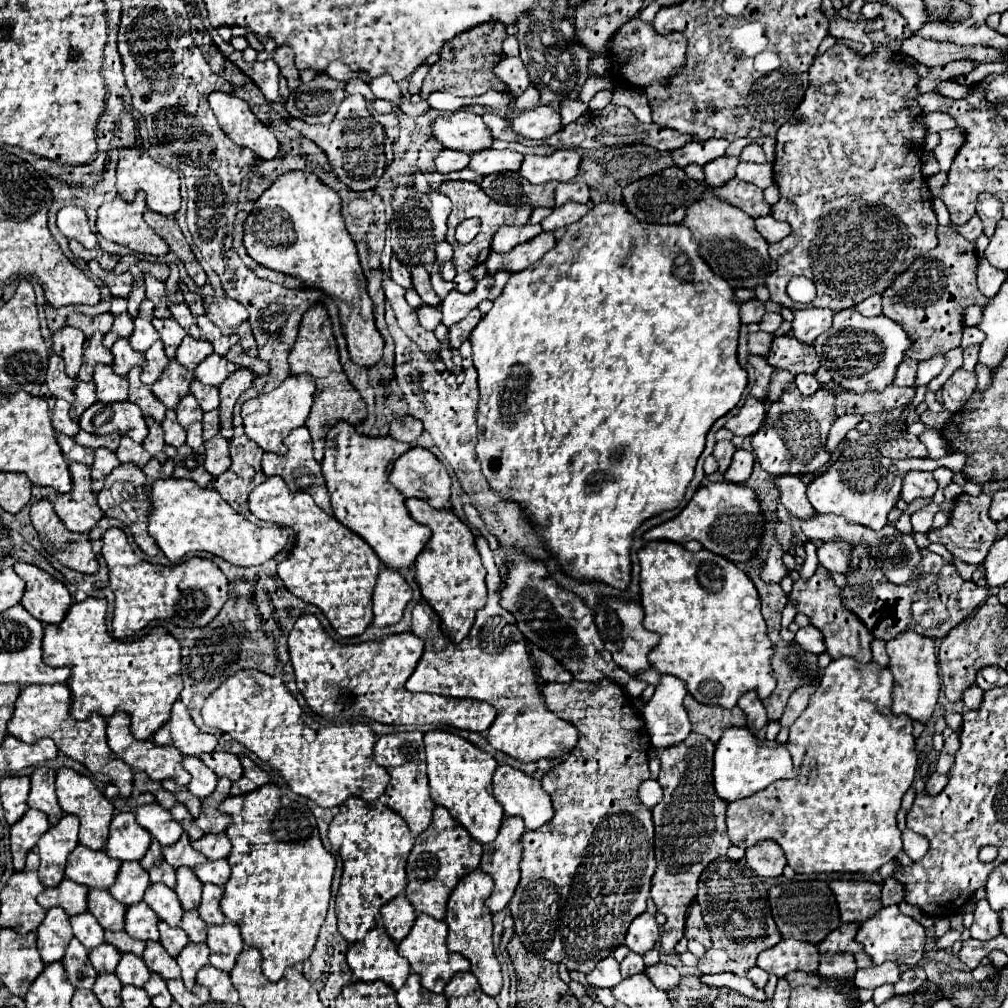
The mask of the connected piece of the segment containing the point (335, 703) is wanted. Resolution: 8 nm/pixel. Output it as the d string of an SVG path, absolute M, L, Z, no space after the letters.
M302 614L288 636L288 646L302 696L312 712L326 720L334 722L350 716L366 716L392 726L446 724L460 730L486 732L496 718L494 706L480 700L414 694L404 688L424 652L424 640L414 634L394 634L362 644L338 644L326 634L314 614Z

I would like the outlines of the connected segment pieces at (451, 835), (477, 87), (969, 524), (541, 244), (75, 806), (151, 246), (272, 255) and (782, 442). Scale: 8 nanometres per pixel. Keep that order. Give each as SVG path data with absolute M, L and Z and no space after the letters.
M436 806L430 828L416 838L414 848L406 862L406 874L410 878L406 886L406 898L412 902L416 912L428 914L436 920L444 918L448 896L452 894L460 878L464 878L466 874L474 872L480 866L480 858L482 844L470 838L468 830L464 830L464 826L460 826L460 822L456 822L448 810Z
M488 22L488 26L476 26L472 30L466 30L464 34L458 36L458 40L450 40L448 44L444 44L442 46L444 50L440 50L440 60L430 66L430 72L424 78L420 96L428 100L432 92L450 92L454 96L472 98L488 90L506 90L506 84L500 78L496 78L492 72L488 72L504 58L502 52L504 38L506 38L506 28L500 26L500 22Z
M980 494L980 496L958 496L956 500L956 508L950 516L948 524L940 530L934 530L934 532L928 532L928 538L930 542L940 542L944 544L952 556L960 558L962 562L966 564L980 564L984 562L986 554L990 552L992 544L996 542L996 536L998 536L998 530L996 530L996 522L992 522L988 518L988 510L990 510L990 496L988 494Z
M542 232L540 236L532 238L530 242L524 242L520 246L516 246L512 252L508 254L496 254L496 252L490 252L488 260L486 260L486 268L490 272L506 266L510 268L512 272L520 272L520 270L526 270L526 266L534 264L536 260L540 260L552 246L556 244L556 238L552 232Z
M60 768L56 774L56 794L62 810L66 814L76 814L80 820L80 844L92 850L104 850L108 840L108 826L114 816L112 802L94 786L94 782L72 768Z
M138 192L136 198L132 202L126 202L122 200L120 196L116 196L114 200L108 200L104 202L100 208L98 208L98 220L96 220L96 228L98 232L110 240L110 242L116 242L116 244L122 244L126 248L130 248L132 252L136 254L154 254L154 256L164 256L168 254L168 244L156 234L152 232L152 228L144 222L142 214L146 210L146 194L144 192Z
M288 172L278 176L254 202L254 210L246 218L244 246L260 266L300 278L306 286L320 288L336 300L352 362L370 368L382 358L384 338L376 330L368 294L360 292L358 250L344 226L340 196L322 184L316 174Z
M794 382L786 384L782 396L770 404L764 426L752 436L752 452L756 454L760 466L774 476L808 474L826 466L832 456L832 452L826 448L826 440L836 420L834 402L832 390L820 388L812 396L804 396L796 390Z

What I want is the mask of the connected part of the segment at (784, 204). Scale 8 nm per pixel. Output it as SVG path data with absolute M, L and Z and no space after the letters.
M836 42L828 52L818 56L814 60L814 64L810 66L810 70L808 70L810 86L804 94L802 104L798 106L794 118L790 118L778 130L776 158L774 158L774 182L780 190L780 200L778 200L778 204L772 206L772 216L776 220L786 220L790 224L792 232L784 240L780 240L780 242L776 242L768 248L768 254L778 264L776 272L766 278L770 300L776 302L776 304L782 304L790 310L804 308L806 304L798 304L786 294L786 286L788 286L790 278L806 276L816 284L816 298L810 302L812 308L830 308L834 312L844 310L844 308L852 308L852 306L856 306L856 302L862 302L864 298L868 298L872 294L882 294L894 282L894 278L898 274L908 270L908 266L916 258L920 258L928 250L936 248L936 244L938 244L938 240L936 240L938 222L936 222L936 214L932 210L932 194L930 194L930 188L926 184L926 178L922 176L922 154L924 154L926 124L920 120L922 108L916 104L916 94L918 94L916 84L920 82L920 76L918 76L918 72L914 72L914 68L898 66L892 60L892 56L894 56L894 50L890 46L884 46L884 44L876 44L870 54L856 54L856 50L846 48L842 42Z

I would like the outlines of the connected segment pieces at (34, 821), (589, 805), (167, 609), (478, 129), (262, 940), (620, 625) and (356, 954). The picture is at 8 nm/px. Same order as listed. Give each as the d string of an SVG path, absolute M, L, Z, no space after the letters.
M28 810L24 818L20 818L10 828L10 850L14 858L14 870L22 870L26 862L26 854L36 846L40 836L50 828L48 818L38 810Z
M600 682L600 684L580 684L580 686L566 686L562 690L544 690L544 694L548 694L546 706L548 710L552 710L558 718L572 722L578 728L578 744L574 746L572 754L566 758L566 762L558 764L554 770L550 770L544 778L542 778L542 788L550 794L552 804L554 804L554 818L534 830L534 832L524 832L522 834L522 878L520 884L508 904L512 918L514 918L514 932L520 936L522 944L526 946L528 952L550 960L550 962L562 962L566 964L568 970L578 970L582 974L588 974L594 970L596 962L608 958L618 946L624 944L624 936L626 930L630 926L630 922L646 912L646 900L650 896L650 882L652 882L652 874L656 870L656 860L654 860L654 822L652 822L652 812L638 800L638 786L650 778L650 770L648 770L648 750L650 750L650 742L648 742L648 734L644 730L644 720L642 716L634 710L630 698L626 698L626 694L622 692L620 686L614 686L612 682Z
M110 528L106 530L106 534L102 536L102 556L110 568L110 588L116 594L116 610L114 610L114 618L112 618L112 634L122 640L132 636L134 632L142 630L148 622L152 620L170 620L176 626L182 628L200 628L206 626L208 622L212 622L212 618L216 618L216 614L222 610L224 602L228 600L228 580L222 574L222 570L208 558L200 558L194 556L186 562L180 564L172 564L172 566L160 566L160 564L150 564L146 560L140 560L132 546L128 544L128 538L124 534L124 530L120 528Z
M456 110L448 116L440 116L434 122L434 136L442 142L444 148L462 150L462 152L476 152L486 150L492 146L494 138L484 126L482 116L466 110Z
M264 784L246 796L228 796L220 806L220 812L230 814L232 822L226 830L232 840L232 852L228 856L232 876L224 886L224 896L220 900L222 912L230 922L236 922L242 932L246 946L254 946L262 954L262 972L270 982L278 982L286 966L304 962L316 944L318 930L324 924L332 874L336 868L336 858L328 852L320 840L316 818L306 804L294 802L280 792L276 784Z
M604 598L598 610L594 612L598 632L602 638L606 638L604 648L612 654L614 662L632 676L638 676L640 672L650 670L648 654L656 648L656 642L658 642L658 634L648 632L642 626L642 618L644 618L644 610L638 602L624 602L618 598Z
M382 926L372 928L364 940L348 948L348 966L362 982L382 980L392 990L400 990L410 976L410 964L396 952L396 942Z

